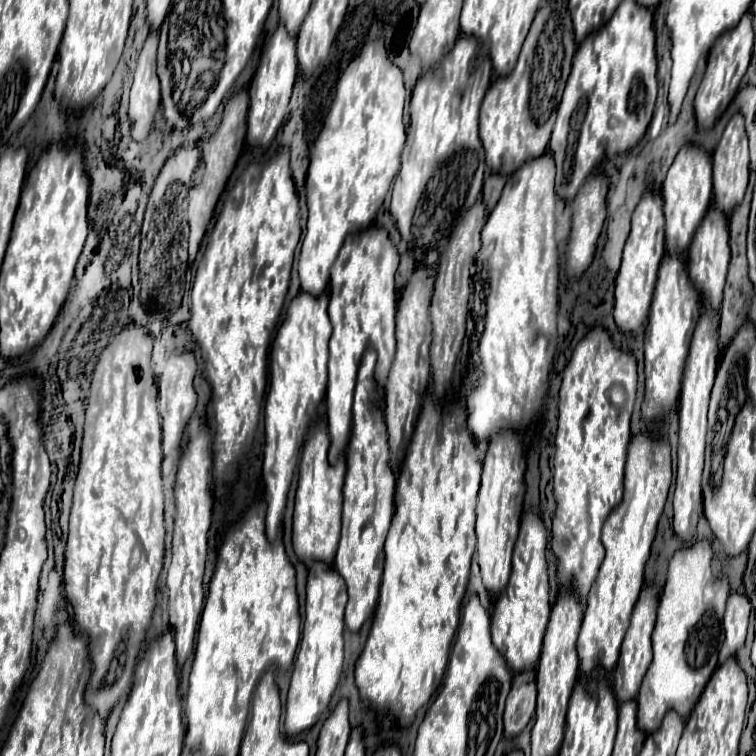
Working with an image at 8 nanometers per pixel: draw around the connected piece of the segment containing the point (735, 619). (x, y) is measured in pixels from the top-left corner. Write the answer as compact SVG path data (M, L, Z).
M731 592L727 598L727 610L723 618L725 642L719 650L719 662L725 662L745 644L749 614L751 614L749 600L745 596L737 596L737 592Z

